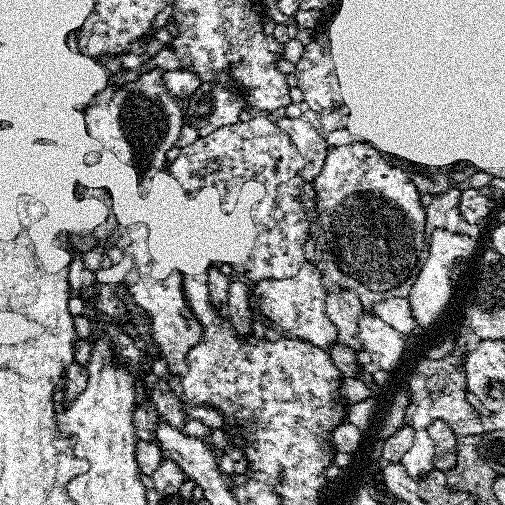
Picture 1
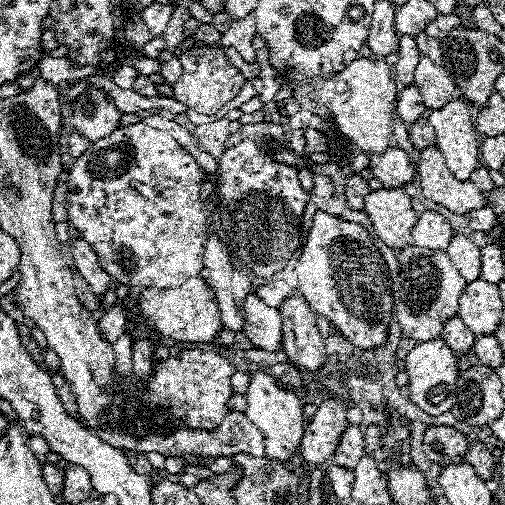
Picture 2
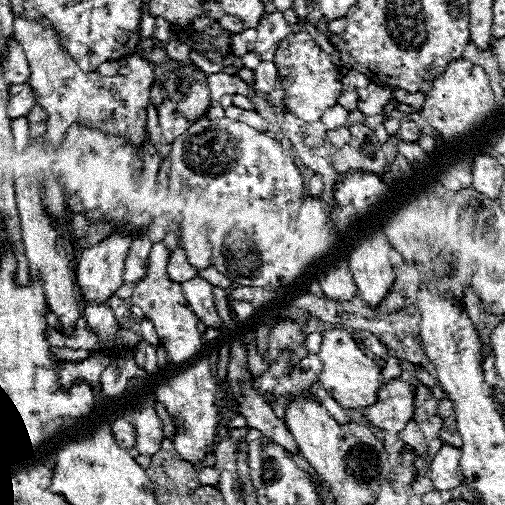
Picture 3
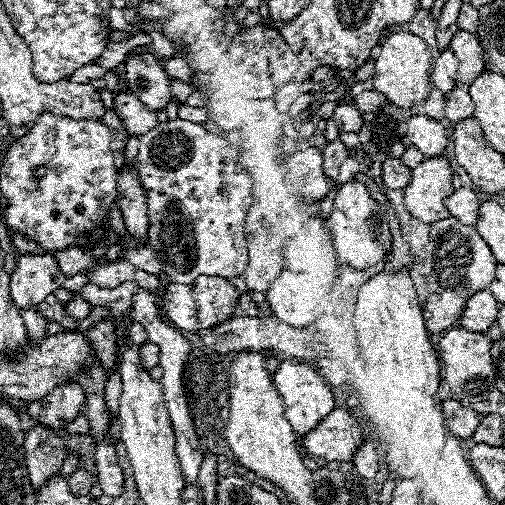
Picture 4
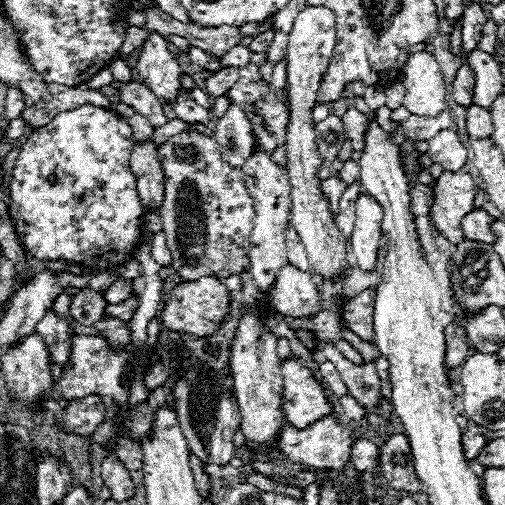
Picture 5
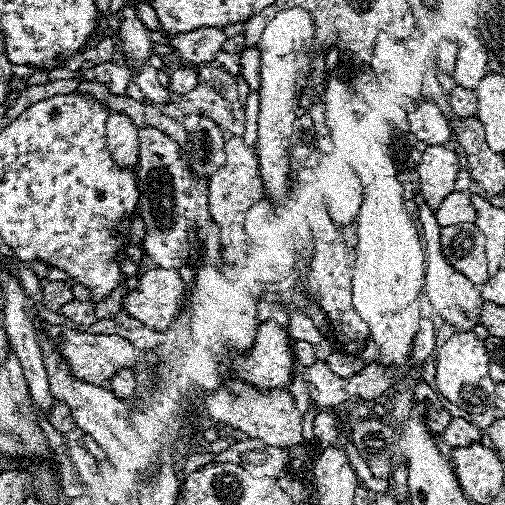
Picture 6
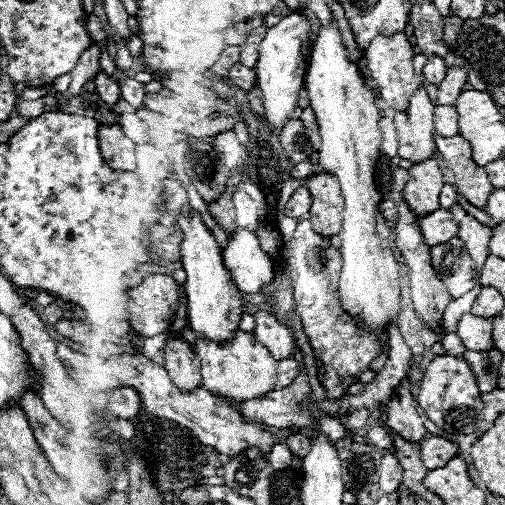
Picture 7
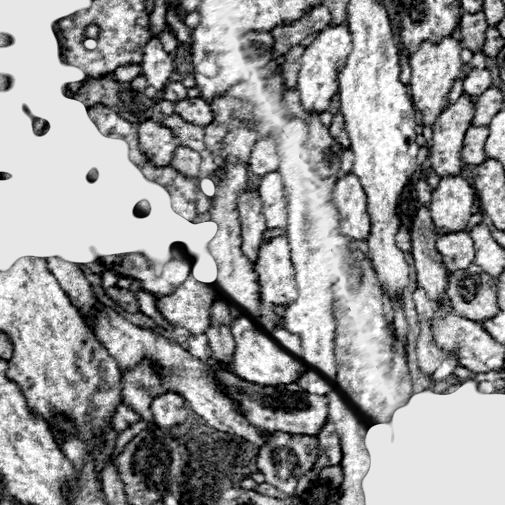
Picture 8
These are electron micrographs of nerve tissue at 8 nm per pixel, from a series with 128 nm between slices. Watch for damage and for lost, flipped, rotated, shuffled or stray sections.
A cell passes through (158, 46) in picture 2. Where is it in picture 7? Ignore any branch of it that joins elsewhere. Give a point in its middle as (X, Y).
(242, 78)

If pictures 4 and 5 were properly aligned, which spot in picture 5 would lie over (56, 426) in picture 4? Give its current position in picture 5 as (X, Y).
(67, 429)

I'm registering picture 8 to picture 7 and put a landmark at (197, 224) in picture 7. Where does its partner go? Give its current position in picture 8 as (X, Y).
(234, 250)

